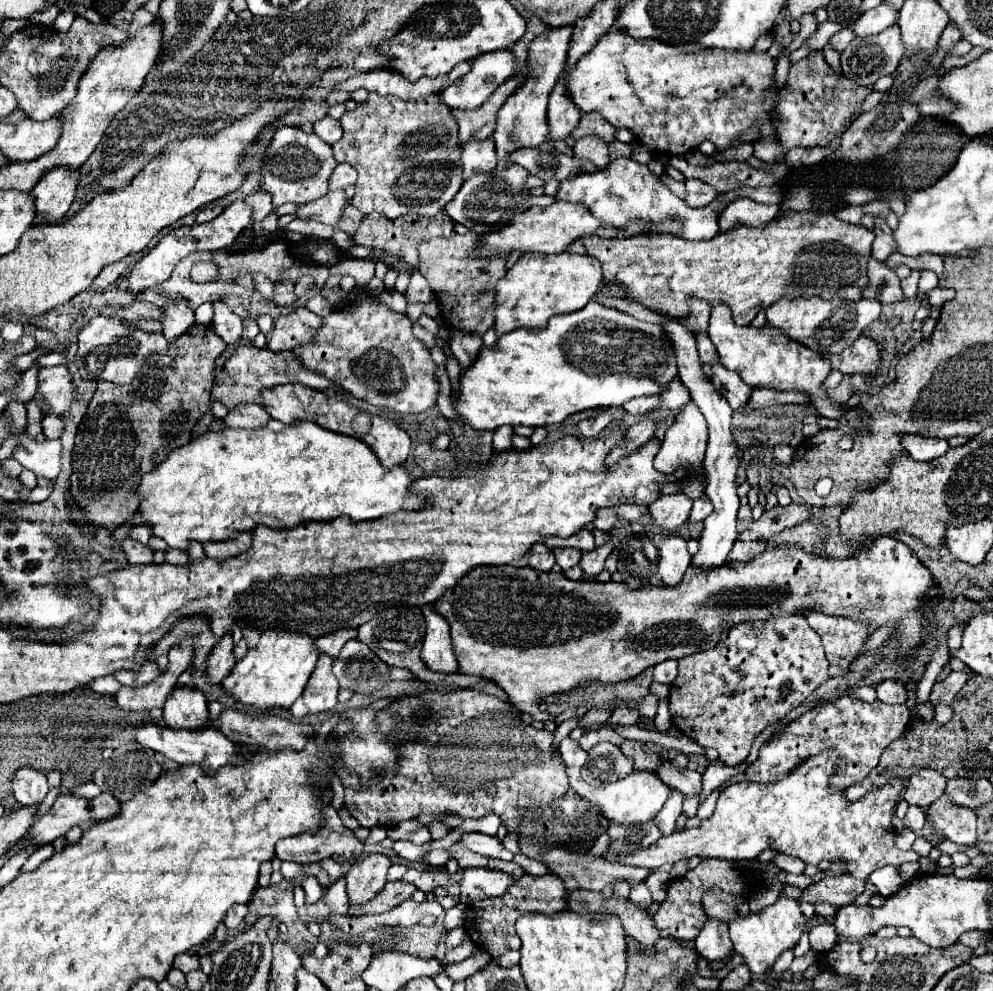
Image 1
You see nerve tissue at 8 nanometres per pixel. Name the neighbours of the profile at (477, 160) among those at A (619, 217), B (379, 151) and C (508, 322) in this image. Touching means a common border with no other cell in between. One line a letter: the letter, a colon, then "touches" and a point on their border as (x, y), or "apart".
A: apart
B: touches (460, 164)
C: apart

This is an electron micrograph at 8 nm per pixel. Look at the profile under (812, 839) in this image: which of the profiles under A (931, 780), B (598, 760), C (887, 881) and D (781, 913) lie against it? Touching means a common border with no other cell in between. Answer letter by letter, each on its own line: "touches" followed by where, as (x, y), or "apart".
A: touches (902, 791)
B: apart
C: touches (881, 867)
D: apart

